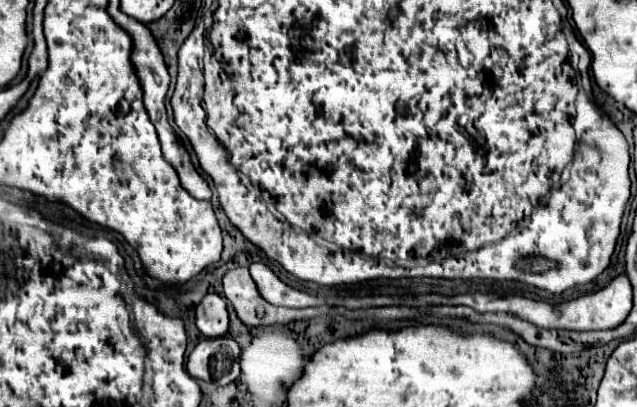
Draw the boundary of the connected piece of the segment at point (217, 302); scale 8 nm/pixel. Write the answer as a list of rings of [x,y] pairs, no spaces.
[[[204,295],[196,307],[196,327],[208,337],[222,337],[228,331],[228,309],[222,295]]]

